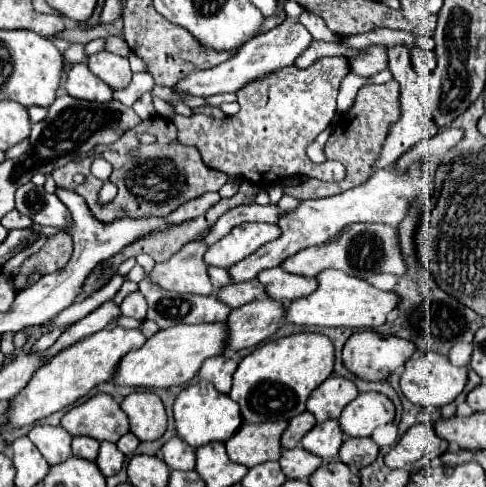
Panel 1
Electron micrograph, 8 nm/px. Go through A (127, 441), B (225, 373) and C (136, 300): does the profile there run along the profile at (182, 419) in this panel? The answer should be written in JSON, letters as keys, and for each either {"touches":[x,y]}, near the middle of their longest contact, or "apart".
{"A":"apart","B":{"touches":[214,386]},"C":"apart"}

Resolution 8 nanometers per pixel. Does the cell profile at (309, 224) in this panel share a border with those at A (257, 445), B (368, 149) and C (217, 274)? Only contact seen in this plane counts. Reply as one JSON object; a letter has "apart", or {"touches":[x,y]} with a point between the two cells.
{"A":"apart","B":{"touches":[351,188]},"C":{"touches":[230,275]}}

